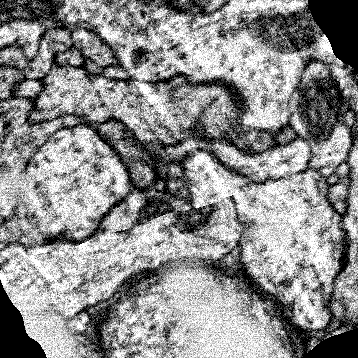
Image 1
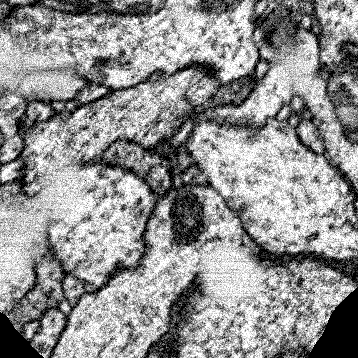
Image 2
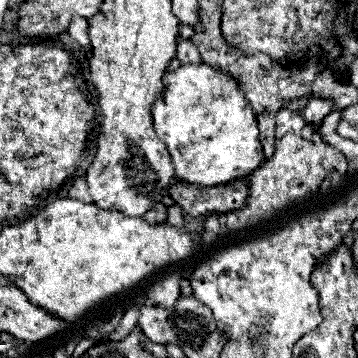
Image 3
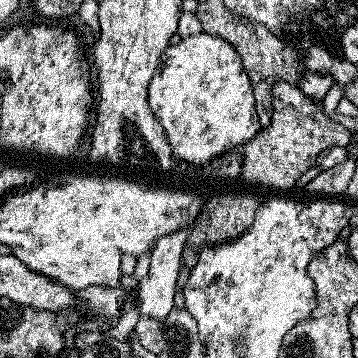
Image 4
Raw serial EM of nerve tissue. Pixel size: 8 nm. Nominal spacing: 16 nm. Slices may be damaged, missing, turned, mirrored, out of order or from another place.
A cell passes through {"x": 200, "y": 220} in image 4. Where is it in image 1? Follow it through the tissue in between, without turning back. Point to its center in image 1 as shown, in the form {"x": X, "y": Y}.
{"x": 158, "y": 111}

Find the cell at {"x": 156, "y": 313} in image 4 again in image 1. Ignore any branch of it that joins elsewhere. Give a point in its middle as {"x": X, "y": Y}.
{"x": 289, "y": 160}

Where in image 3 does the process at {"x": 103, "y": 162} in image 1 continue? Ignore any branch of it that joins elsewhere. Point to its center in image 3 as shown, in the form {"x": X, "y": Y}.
{"x": 212, "y": 135}

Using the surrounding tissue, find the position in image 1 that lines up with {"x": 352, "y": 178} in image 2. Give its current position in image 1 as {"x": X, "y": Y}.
{"x": 351, "y": 249}

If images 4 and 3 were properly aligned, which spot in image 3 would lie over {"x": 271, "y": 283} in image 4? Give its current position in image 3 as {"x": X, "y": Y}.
{"x": 279, "y": 285}

